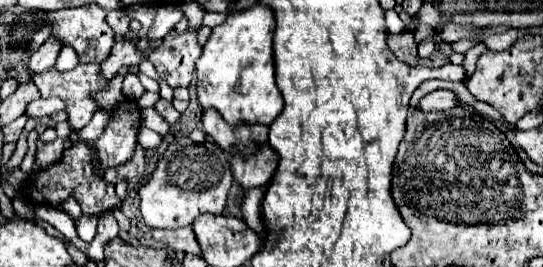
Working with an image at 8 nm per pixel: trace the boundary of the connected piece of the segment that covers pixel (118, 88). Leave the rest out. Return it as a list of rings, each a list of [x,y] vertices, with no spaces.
[[[116,75],[101,92],[95,94],[95,101],[105,109],[112,109],[117,103],[123,101],[122,82],[124,76]]]

